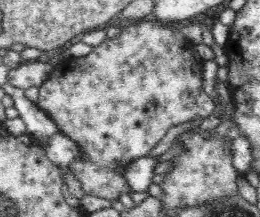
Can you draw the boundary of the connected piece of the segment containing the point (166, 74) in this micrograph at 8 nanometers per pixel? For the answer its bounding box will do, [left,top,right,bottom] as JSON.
[35,19,214,200]

